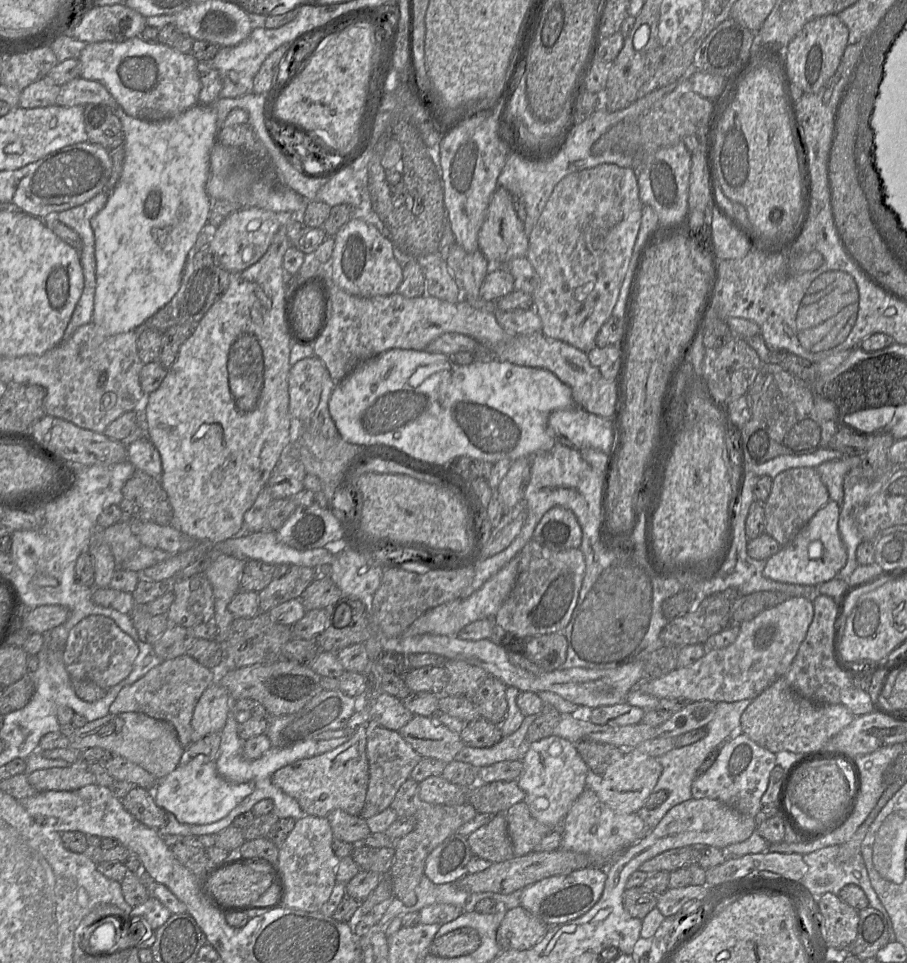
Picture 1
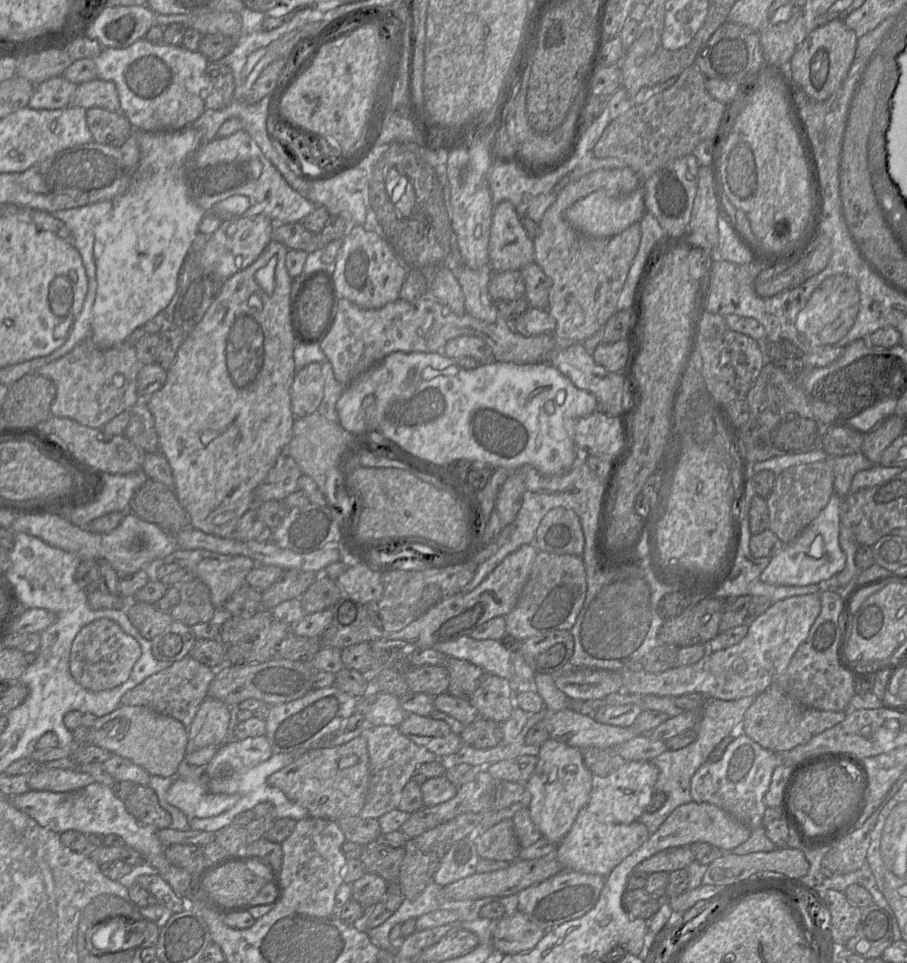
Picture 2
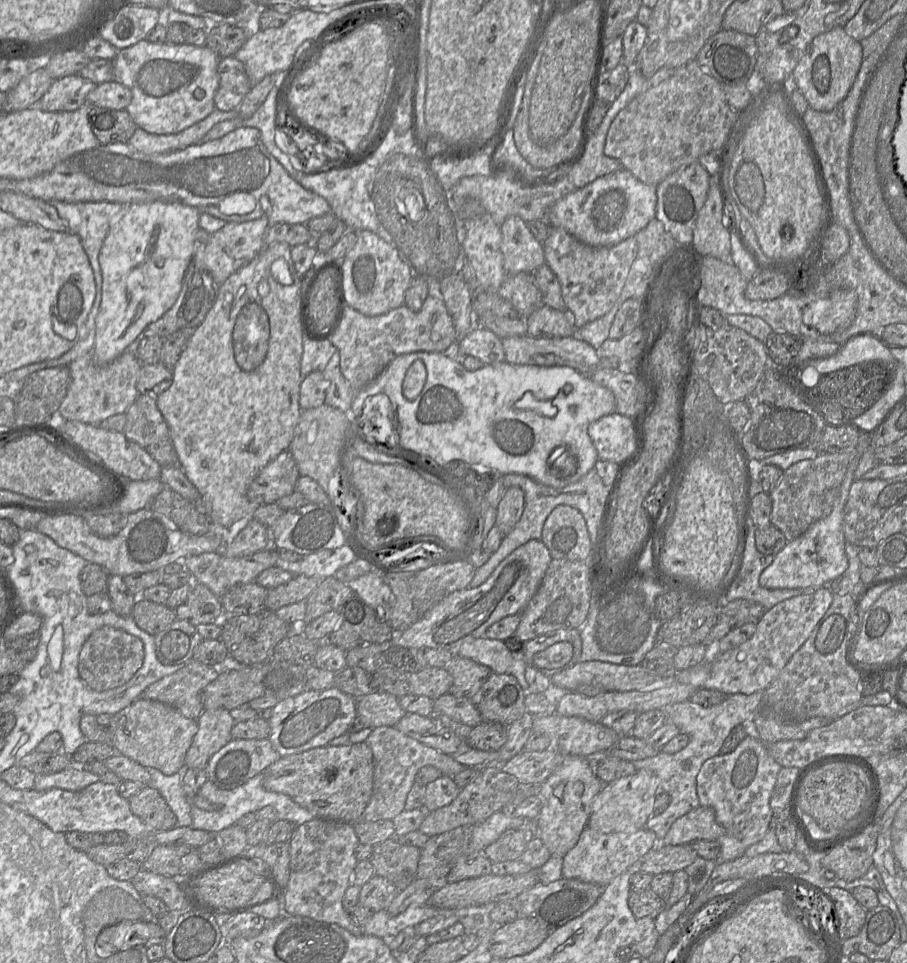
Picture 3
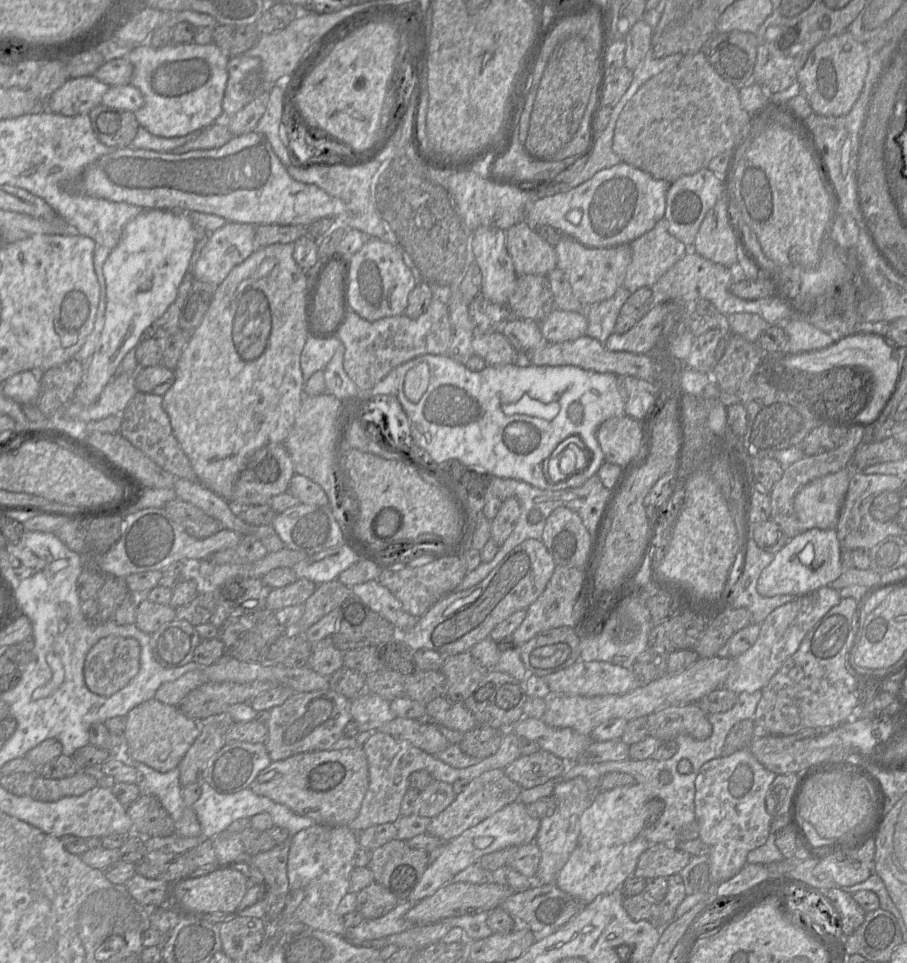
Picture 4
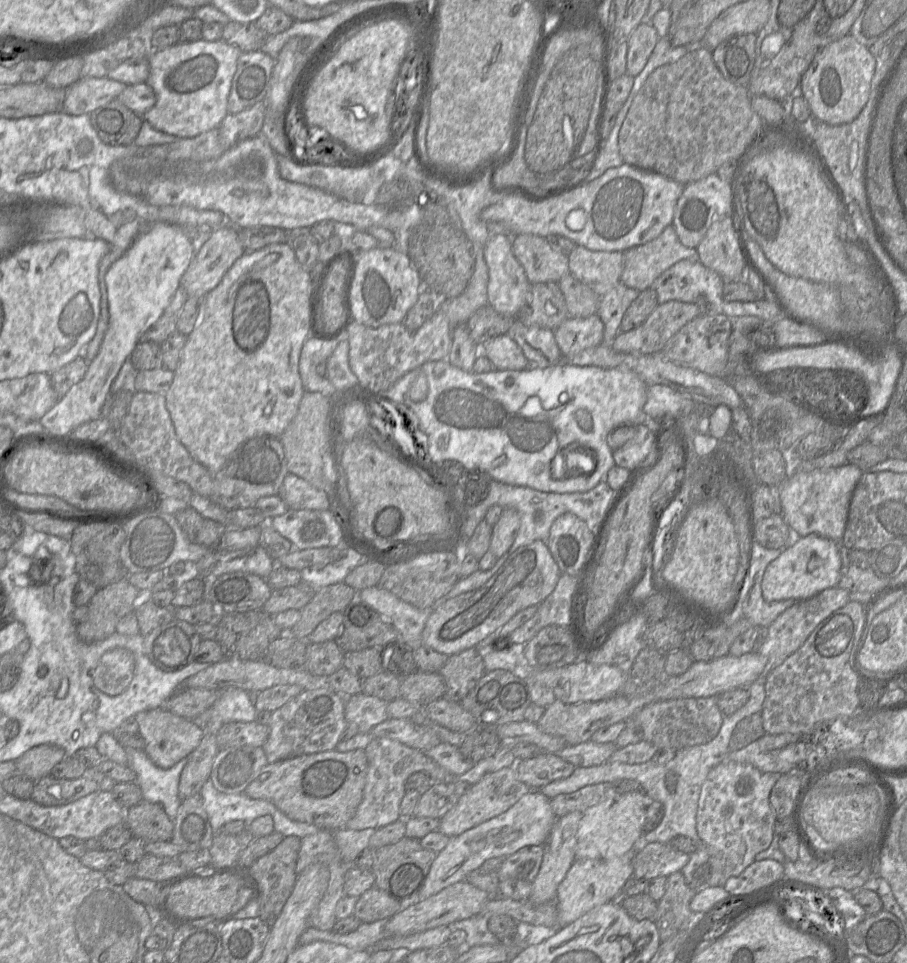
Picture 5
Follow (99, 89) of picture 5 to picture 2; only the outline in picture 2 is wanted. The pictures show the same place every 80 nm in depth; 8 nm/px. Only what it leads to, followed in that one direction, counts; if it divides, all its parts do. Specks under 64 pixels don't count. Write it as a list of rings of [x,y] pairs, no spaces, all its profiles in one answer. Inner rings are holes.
[[[62,75],[48,79],[35,87],[28,107],[36,110],[66,108],[77,86]]]

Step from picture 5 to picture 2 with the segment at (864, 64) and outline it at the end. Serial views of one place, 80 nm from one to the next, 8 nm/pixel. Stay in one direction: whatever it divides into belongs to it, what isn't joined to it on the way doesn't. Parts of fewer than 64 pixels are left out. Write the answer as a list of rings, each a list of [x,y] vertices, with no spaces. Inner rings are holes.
[[[834,19],[813,30],[796,49],[790,60],[792,81],[798,84],[810,100],[830,98],[846,79],[853,63],[858,38],[843,20]]]

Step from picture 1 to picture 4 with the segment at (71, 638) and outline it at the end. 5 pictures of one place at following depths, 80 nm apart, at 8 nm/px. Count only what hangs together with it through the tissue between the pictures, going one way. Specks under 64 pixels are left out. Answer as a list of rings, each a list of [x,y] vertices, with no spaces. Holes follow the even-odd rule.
[[[110,635],[100,639],[89,651],[84,664],[88,688],[101,696],[110,696],[123,689],[138,673],[140,645],[133,638]]]

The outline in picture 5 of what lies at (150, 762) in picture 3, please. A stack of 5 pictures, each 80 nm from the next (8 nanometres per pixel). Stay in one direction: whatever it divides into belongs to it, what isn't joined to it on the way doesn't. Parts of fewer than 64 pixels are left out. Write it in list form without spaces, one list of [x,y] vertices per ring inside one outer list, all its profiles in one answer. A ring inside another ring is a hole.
[[[164,707],[139,712],[134,716],[139,725],[139,734],[145,741],[145,753],[159,768],[169,769],[197,748],[206,732],[195,721],[176,715]]]

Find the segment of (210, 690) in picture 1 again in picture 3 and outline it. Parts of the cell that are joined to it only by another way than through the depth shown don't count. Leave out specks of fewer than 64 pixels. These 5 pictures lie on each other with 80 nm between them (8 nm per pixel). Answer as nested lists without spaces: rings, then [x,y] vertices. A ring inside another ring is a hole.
[[[226,709],[203,710],[197,724],[197,733],[185,756],[185,766],[206,769],[213,754],[232,739],[235,714]]]

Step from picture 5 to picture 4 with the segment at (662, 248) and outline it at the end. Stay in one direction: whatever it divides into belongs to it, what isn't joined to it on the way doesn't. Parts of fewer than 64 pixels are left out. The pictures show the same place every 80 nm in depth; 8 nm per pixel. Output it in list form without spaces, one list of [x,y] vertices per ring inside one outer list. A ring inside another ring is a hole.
[[[664,218],[659,220],[650,231],[632,241],[630,245],[632,258],[622,286],[631,294],[642,287],[652,288],[691,249],[669,233],[669,223]]]

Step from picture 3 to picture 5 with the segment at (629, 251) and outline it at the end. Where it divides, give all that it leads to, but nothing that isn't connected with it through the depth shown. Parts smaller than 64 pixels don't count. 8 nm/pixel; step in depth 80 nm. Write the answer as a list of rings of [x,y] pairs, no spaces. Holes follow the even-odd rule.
[[[576,245],[568,254],[569,272],[599,297],[620,282],[624,255],[620,251],[592,251]]]

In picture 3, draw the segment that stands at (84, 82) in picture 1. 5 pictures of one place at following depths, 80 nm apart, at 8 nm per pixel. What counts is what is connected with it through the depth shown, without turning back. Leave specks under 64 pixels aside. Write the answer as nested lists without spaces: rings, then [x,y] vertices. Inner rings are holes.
[[[110,81],[97,85],[86,97],[90,106],[125,110],[132,100],[132,92],[121,83]]]

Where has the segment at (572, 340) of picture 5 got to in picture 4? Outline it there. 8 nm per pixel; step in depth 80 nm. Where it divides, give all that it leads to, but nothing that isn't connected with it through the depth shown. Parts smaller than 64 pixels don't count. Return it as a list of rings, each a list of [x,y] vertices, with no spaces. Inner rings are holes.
[[[553,310],[539,322],[543,337],[552,343],[575,340],[586,335],[588,320],[585,312]]]

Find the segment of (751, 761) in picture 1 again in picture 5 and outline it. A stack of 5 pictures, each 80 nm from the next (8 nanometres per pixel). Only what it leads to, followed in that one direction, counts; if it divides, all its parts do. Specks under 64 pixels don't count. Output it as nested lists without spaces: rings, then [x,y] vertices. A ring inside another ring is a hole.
[[[723,760],[715,766],[704,781],[696,813],[696,830],[707,847],[710,858],[709,887],[723,887],[730,877],[738,876],[755,861],[759,852],[766,850],[773,839],[776,816],[769,802],[772,787],[782,774],[766,773],[751,764]]]

